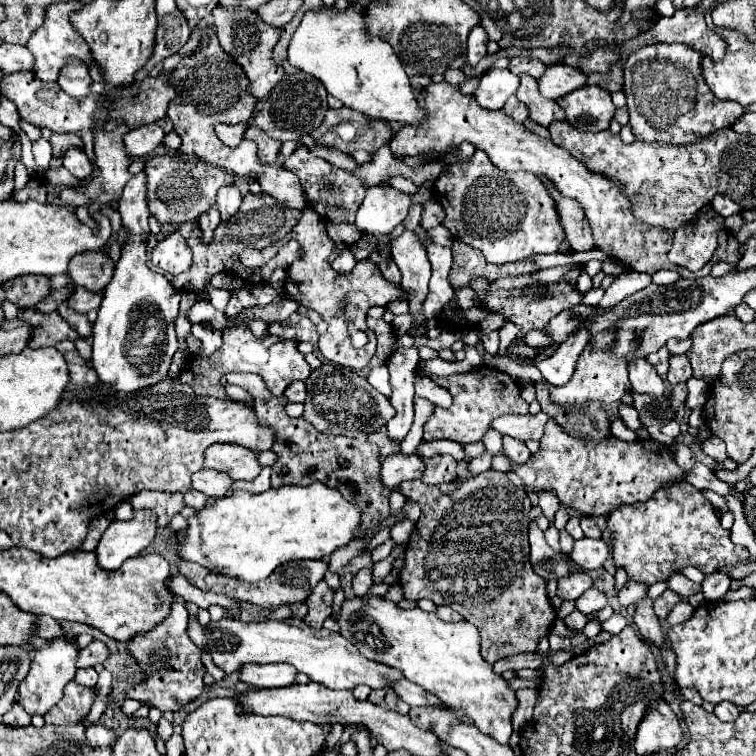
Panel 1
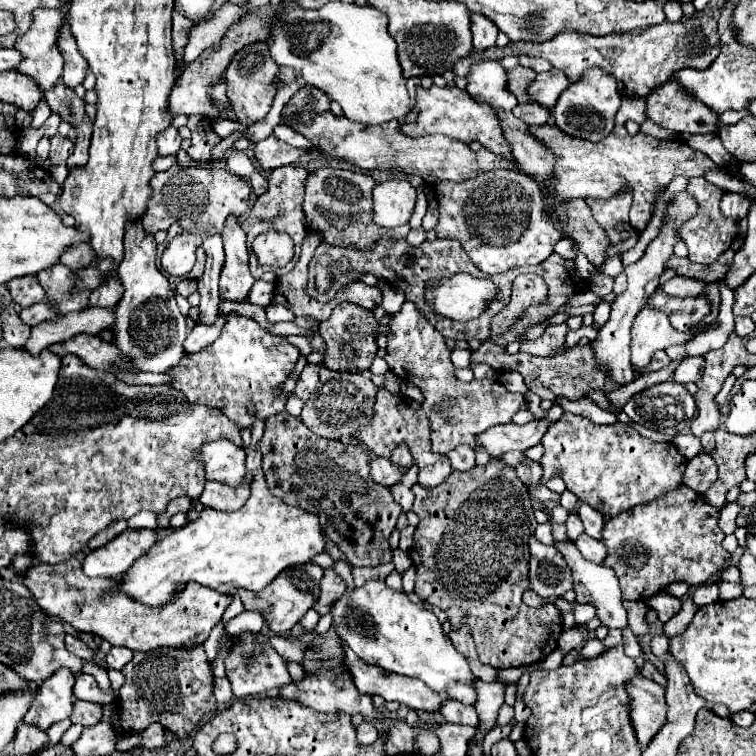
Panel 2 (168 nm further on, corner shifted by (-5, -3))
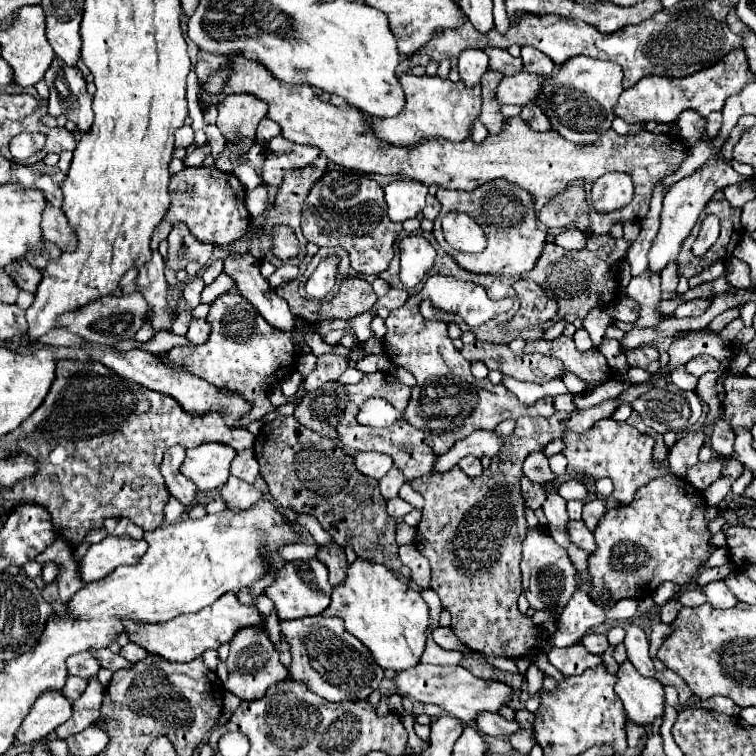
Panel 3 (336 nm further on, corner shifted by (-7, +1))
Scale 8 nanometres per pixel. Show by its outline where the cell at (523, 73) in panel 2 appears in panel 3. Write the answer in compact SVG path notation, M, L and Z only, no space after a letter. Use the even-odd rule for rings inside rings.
M484 47L484 53L490 57L490 67L492 71L500 71L504 75L514 75L522 71L522 59L512 57L506 49L500 47Z

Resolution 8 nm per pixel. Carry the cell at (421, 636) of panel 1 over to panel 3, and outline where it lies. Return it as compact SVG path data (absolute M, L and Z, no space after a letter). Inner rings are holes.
M356 559L346 569L346 579L332 589L332 603L324 615L344 621L348 633L358 637L384 669L406 671L420 663L426 645L428 605L420 593L402 583L386 565Z

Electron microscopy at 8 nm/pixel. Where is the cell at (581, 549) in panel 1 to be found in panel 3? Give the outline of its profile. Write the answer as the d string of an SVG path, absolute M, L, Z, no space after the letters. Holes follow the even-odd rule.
M568 521L566 527L568 527L568 537L576 547L580 547L580 549L584 549L588 553L592 553L596 549L594 535L586 529L586 525L582 521Z

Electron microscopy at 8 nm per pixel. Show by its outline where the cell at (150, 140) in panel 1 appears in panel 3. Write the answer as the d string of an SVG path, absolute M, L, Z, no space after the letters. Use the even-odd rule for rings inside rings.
M180 127L176 131L176 147L192 147L194 145L194 129L192 127Z

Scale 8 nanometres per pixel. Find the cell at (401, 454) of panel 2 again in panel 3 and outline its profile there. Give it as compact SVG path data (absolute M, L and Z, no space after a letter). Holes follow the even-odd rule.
M392 467L392 471L380 481L380 493L382 493L382 497L384 499L396 497L398 491L400 491L400 487L402 487L402 483L406 483L404 475L396 467Z

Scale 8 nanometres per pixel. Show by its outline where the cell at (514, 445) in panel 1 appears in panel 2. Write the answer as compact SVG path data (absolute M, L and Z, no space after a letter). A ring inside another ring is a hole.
M526 457L524 463L516 465L516 473L522 479L522 483L540 483L542 477L542 467L538 461L532 461Z

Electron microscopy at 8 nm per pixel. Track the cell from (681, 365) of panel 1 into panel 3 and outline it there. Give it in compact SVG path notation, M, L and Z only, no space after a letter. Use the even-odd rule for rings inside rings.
M708 355L694 357L694 359L690 359L690 361L686 363L686 369L688 369L692 375L696 375L696 377L702 377L702 375L708 373L708 371L718 371L718 367L720 367L720 361L714 359L714 357L708 357Z

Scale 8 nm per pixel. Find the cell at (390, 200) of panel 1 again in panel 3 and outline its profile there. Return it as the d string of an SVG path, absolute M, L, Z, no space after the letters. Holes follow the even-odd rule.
M398 179L384 187L388 217L392 221L406 221L416 217L424 209L424 199L428 195L428 187L418 181Z

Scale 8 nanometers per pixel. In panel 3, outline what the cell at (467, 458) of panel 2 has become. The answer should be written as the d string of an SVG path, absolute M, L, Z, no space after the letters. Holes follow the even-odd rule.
M464 457L458 465L460 465L462 471L464 471L466 475L470 475L470 477L478 477L478 475L484 471L478 457Z

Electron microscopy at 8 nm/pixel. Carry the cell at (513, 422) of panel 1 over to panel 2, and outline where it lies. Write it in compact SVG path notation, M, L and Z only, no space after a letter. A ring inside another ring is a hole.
M558 403L552 405L552 409L546 413L548 419L536 419L526 425L496 425L488 431L478 435L478 445L482 445L492 457L498 457L506 451L526 451L532 445L538 445L548 429L548 425L556 423L562 415L562 407Z

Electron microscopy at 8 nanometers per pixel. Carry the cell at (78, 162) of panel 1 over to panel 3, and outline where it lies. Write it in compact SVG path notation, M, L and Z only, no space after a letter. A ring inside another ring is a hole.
M54 57L54 63L44 75L44 81L50 87L48 111L54 117L66 113L70 121L78 123L80 131L86 133L94 121L92 97L86 91L86 81L78 67L66 67L62 59Z

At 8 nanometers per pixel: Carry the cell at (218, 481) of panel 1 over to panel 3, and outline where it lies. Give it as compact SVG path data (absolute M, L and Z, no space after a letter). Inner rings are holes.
M228 477L226 485L222 487L220 497L232 509L248 509L254 503L258 503L258 499L262 499L262 491L258 489L258 485L246 483L246 481L238 479L238 477Z

